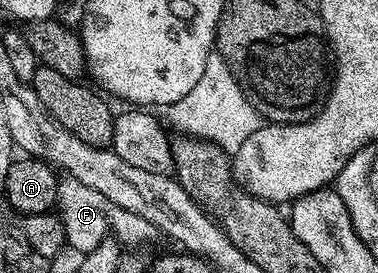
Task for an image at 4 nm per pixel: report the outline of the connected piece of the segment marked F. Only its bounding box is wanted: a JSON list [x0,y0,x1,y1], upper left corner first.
[56,175,152,255]

